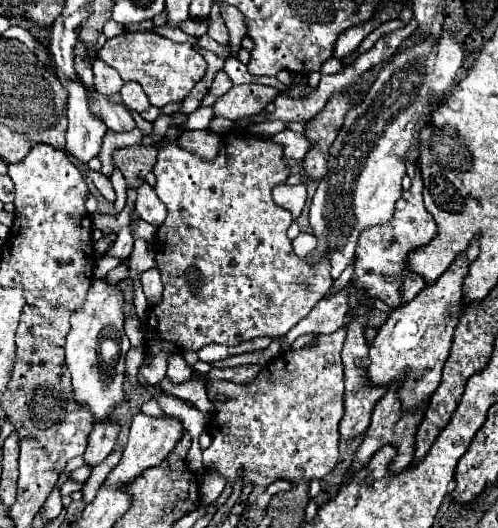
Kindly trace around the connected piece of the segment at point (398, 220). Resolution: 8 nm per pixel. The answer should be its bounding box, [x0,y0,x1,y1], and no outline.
[351,168,437,308]

